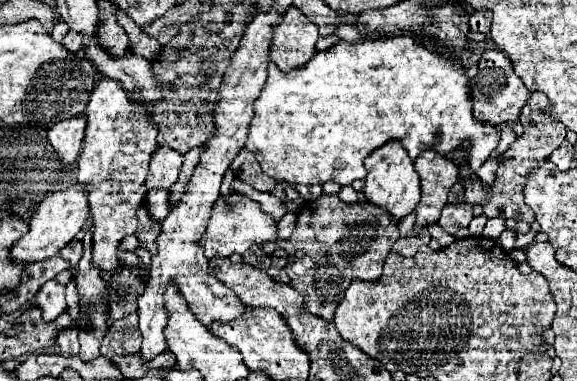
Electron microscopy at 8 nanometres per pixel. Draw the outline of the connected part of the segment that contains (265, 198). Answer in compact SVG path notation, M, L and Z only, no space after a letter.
M234 179L232 189L240 189L240 193L244 193L244 195L252 197L256 203L260 203L260 209L262 209L264 213L268 213L276 223L288 213L288 209L286 209L286 205L284 205L282 199L274 197L272 193L260 193L260 191L252 189L248 183L242 183L240 179Z

